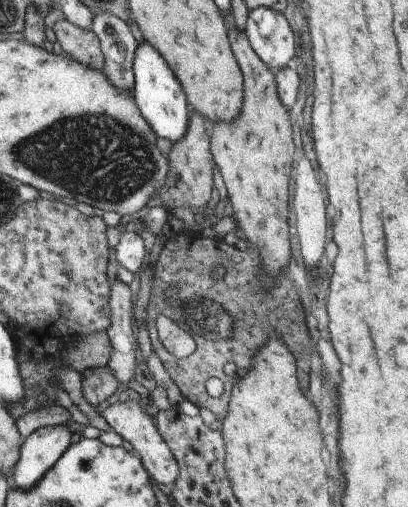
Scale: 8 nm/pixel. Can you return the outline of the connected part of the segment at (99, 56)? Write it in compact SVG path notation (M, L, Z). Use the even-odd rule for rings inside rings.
M66 19L52 27L64 53L86 65L95 68L105 67L105 53L101 48L101 38L93 29L84 29Z

